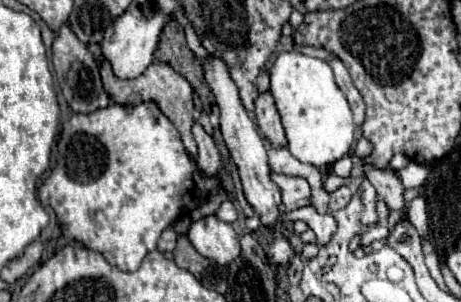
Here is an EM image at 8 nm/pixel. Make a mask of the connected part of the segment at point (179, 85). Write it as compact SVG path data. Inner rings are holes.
M104 61L102 67L100 67L100 77L102 77L102 85L108 93L108 97L114 101L114 103L120 103L120 105L138 105L140 101L156 101L158 107L162 109L162 113L166 113L166 117L176 125L180 137L182 137L182 143L186 147L186 151L190 153L192 159L196 159L198 151L196 151L196 143L194 143L194 137L190 133L190 127L194 123L192 119L192 111L194 111L194 103L192 103L192 87L190 83L178 75L174 69L170 69L170 65L166 63L152 63L140 77L136 79L118 79L114 77L112 69L110 69L110 63Z

